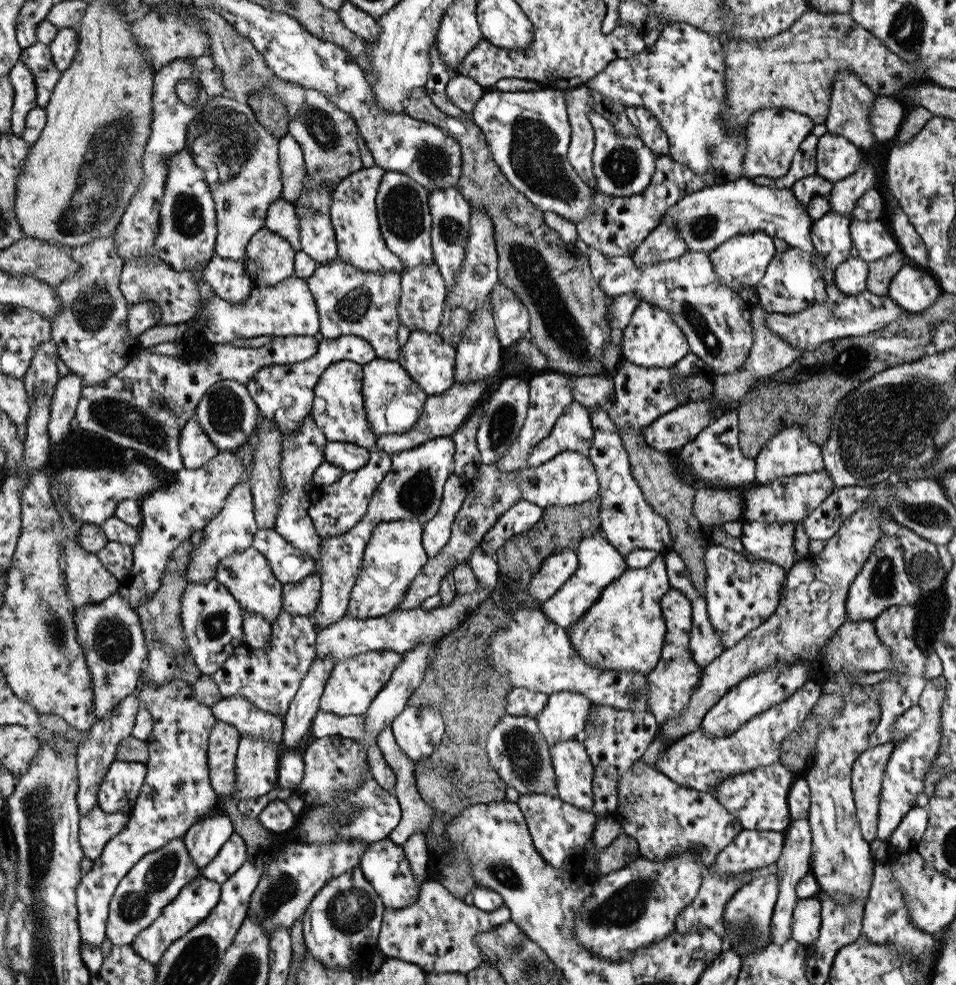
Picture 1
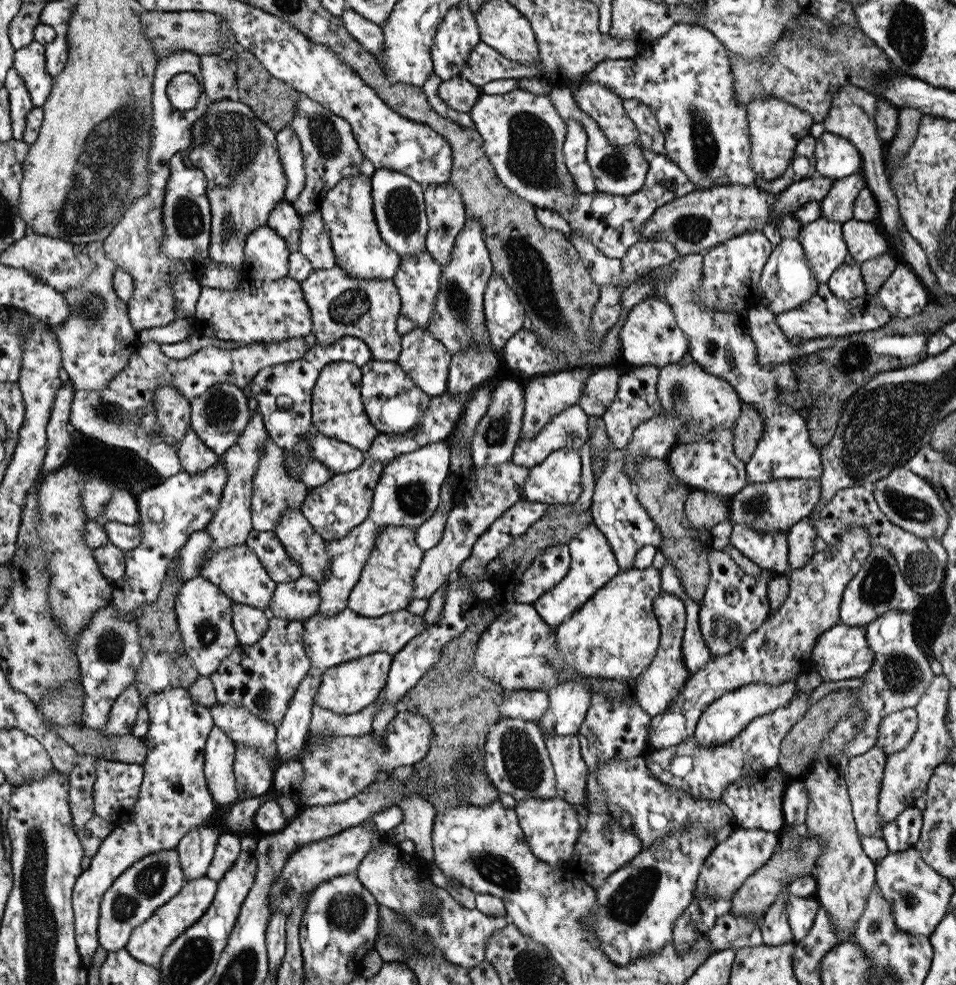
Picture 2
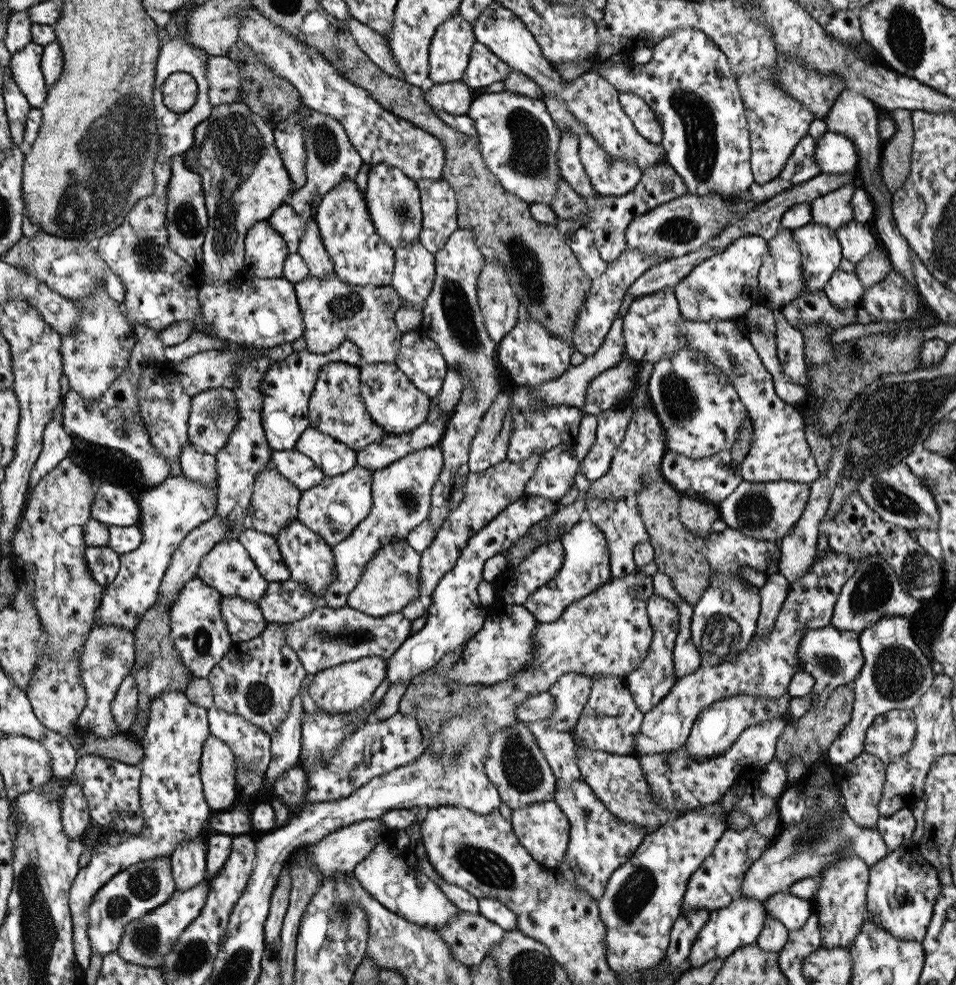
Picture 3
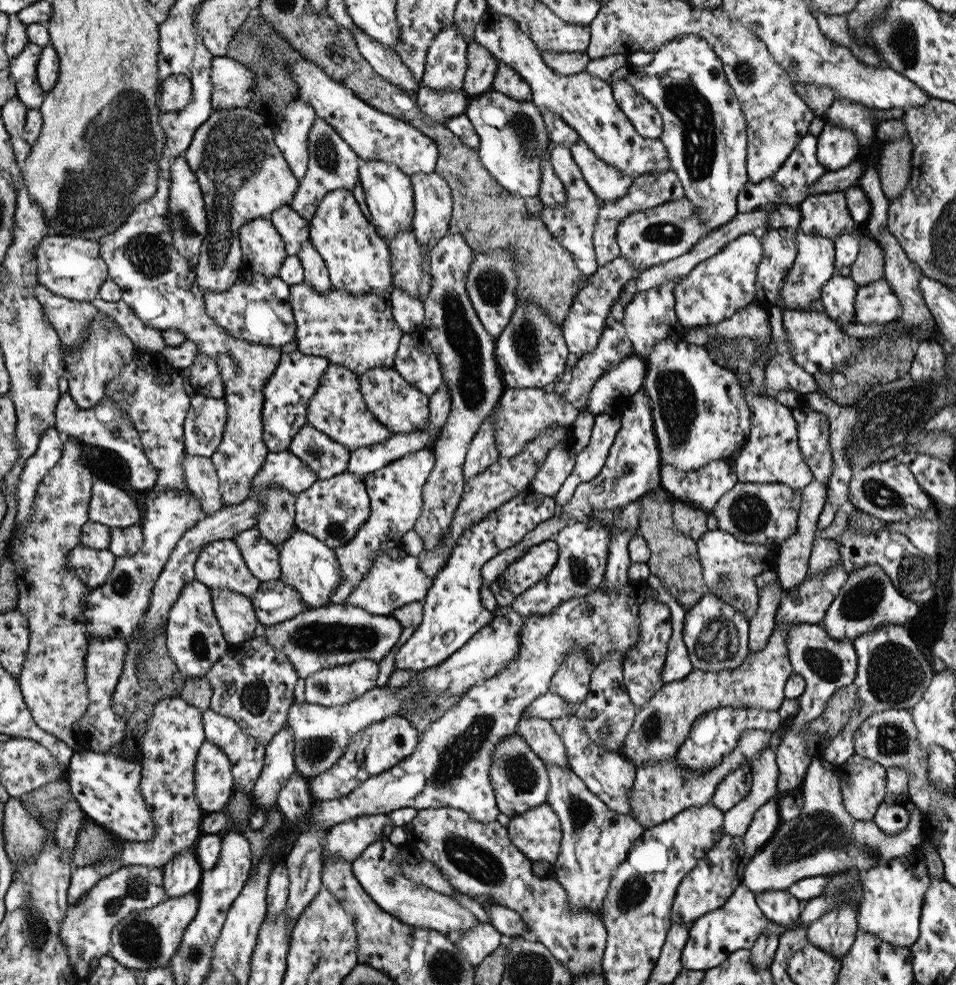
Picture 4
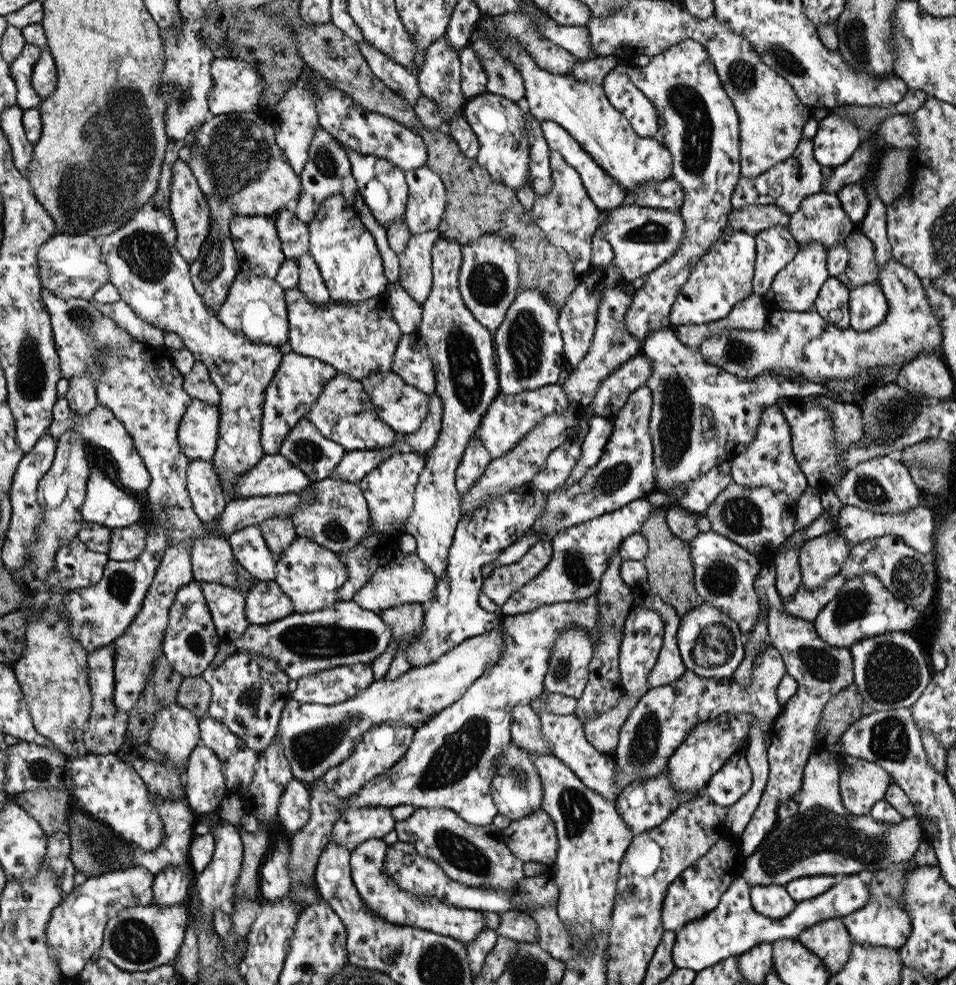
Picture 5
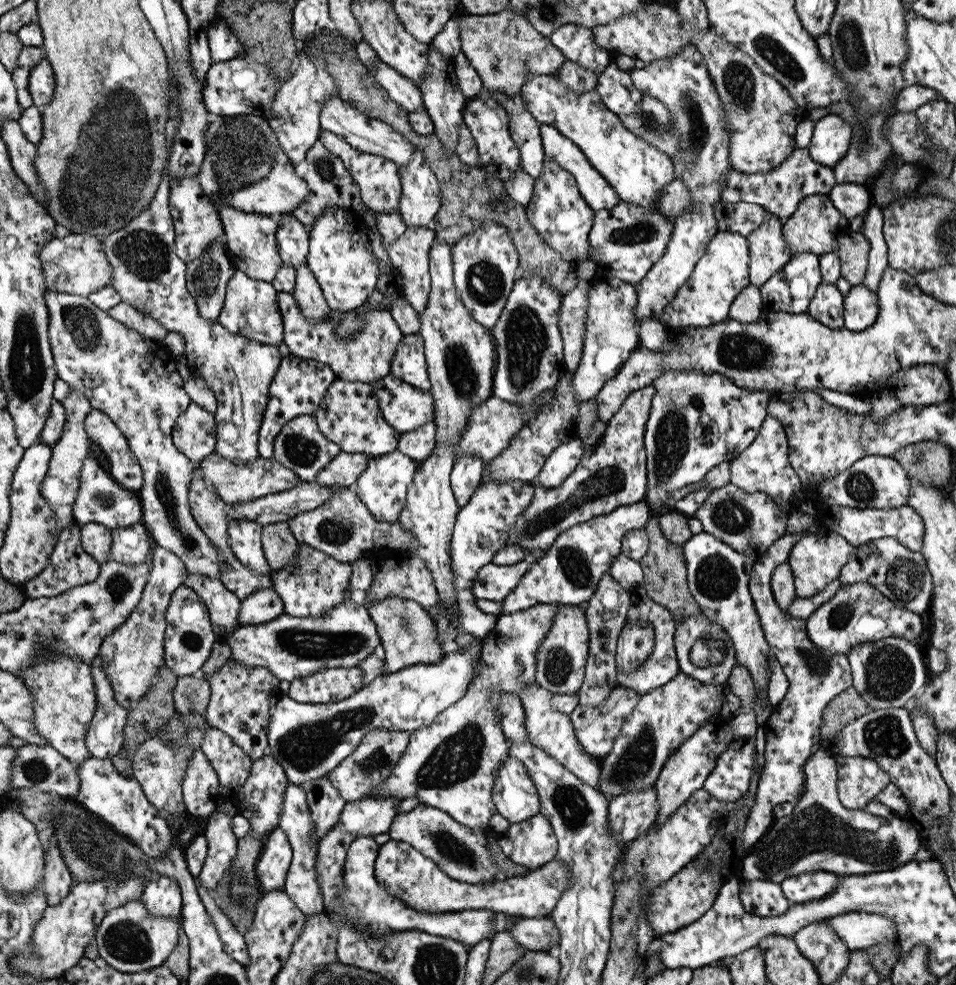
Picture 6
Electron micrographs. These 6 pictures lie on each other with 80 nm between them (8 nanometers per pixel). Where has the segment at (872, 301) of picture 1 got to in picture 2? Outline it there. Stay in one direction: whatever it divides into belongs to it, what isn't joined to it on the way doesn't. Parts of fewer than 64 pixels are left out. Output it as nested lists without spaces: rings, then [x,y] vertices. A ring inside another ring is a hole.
[[[821,284],[819,289],[798,308],[788,310],[776,317],[777,325],[788,340],[798,339],[799,342],[824,337],[847,337],[851,334],[879,329],[891,320],[890,311],[877,303],[873,295],[865,293],[858,298],[840,300],[831,293],[827,284]]]

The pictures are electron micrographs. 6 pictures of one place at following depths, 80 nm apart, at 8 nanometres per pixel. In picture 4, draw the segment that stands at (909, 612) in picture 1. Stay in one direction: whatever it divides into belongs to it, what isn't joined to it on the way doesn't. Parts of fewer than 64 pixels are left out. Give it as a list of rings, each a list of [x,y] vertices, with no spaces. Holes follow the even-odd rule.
[[[889,624],[853,639],[858,668],[853,684],[857,686],[858,705],[846,728],[827,745],[821,757],[835,766],[854,755],[853,734],[868,715],[892,709],[911,709],[931,683],[935,670],[918,650],[908,625]]]

